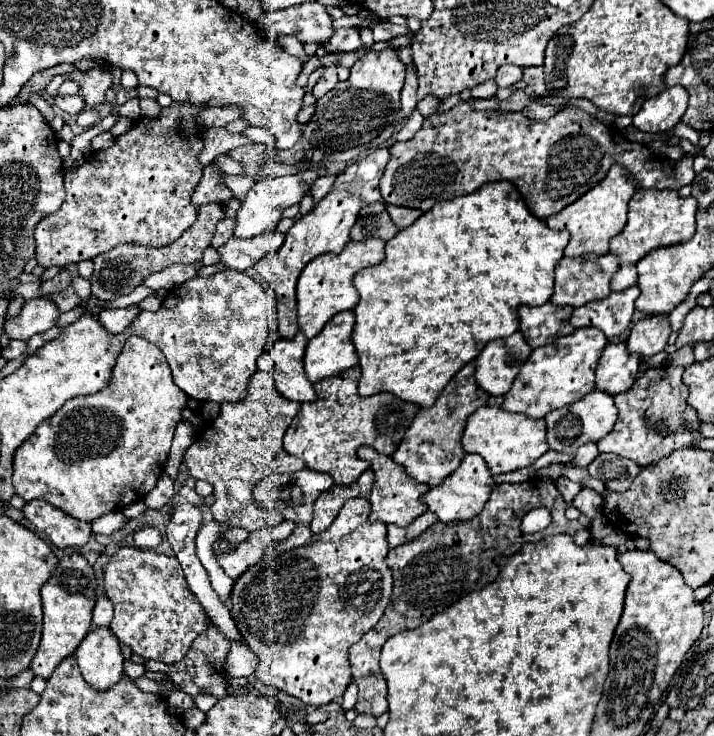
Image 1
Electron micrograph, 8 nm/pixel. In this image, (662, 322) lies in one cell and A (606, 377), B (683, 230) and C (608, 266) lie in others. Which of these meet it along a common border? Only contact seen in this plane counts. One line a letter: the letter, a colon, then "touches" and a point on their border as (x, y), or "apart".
A: touches (631, 353)
B: apart
C: apart

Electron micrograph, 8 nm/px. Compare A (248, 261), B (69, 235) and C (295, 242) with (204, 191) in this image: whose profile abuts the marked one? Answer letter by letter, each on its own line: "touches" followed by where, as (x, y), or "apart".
A: apart
B: touches (195, 187)
C: apart

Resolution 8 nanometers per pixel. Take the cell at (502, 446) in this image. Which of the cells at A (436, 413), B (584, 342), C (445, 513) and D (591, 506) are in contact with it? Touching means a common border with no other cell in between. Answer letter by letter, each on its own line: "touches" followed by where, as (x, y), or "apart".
A: touches (464, 427)
B: touches (520, 413)
C: touches (483, 459)
D: apart

